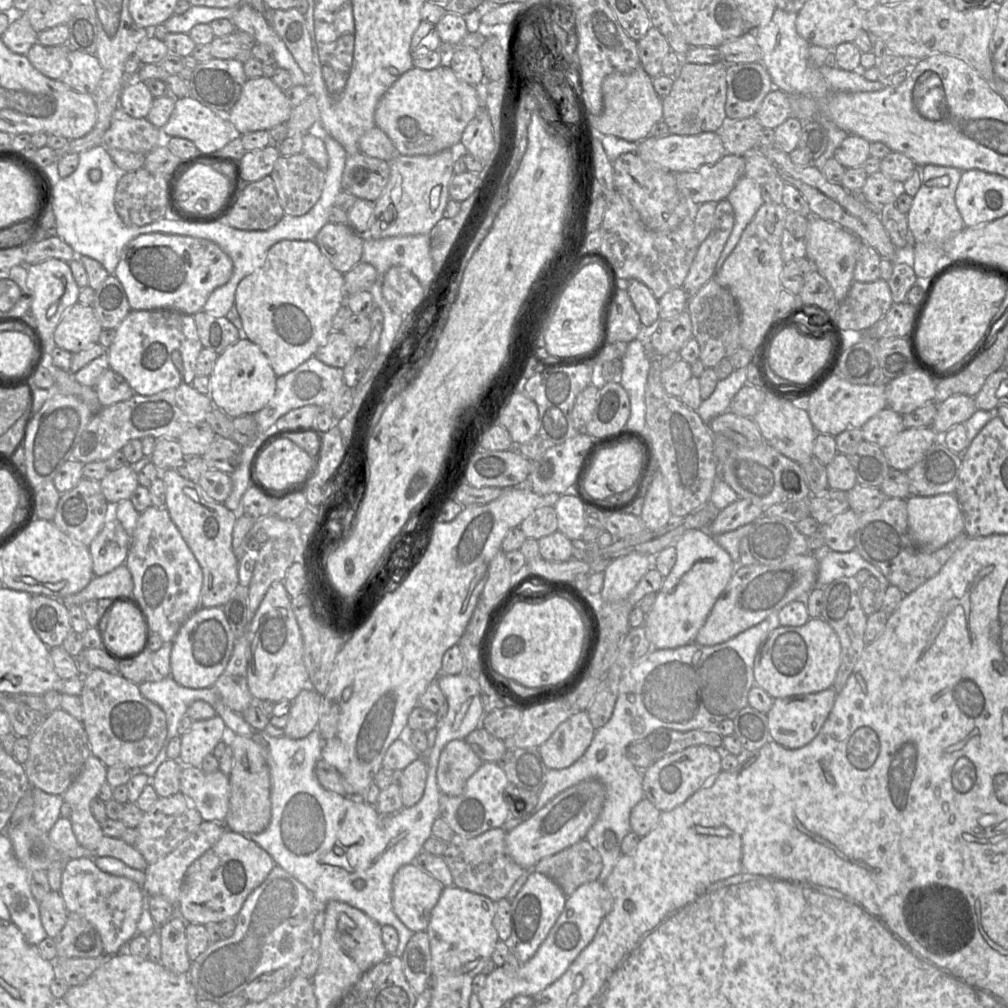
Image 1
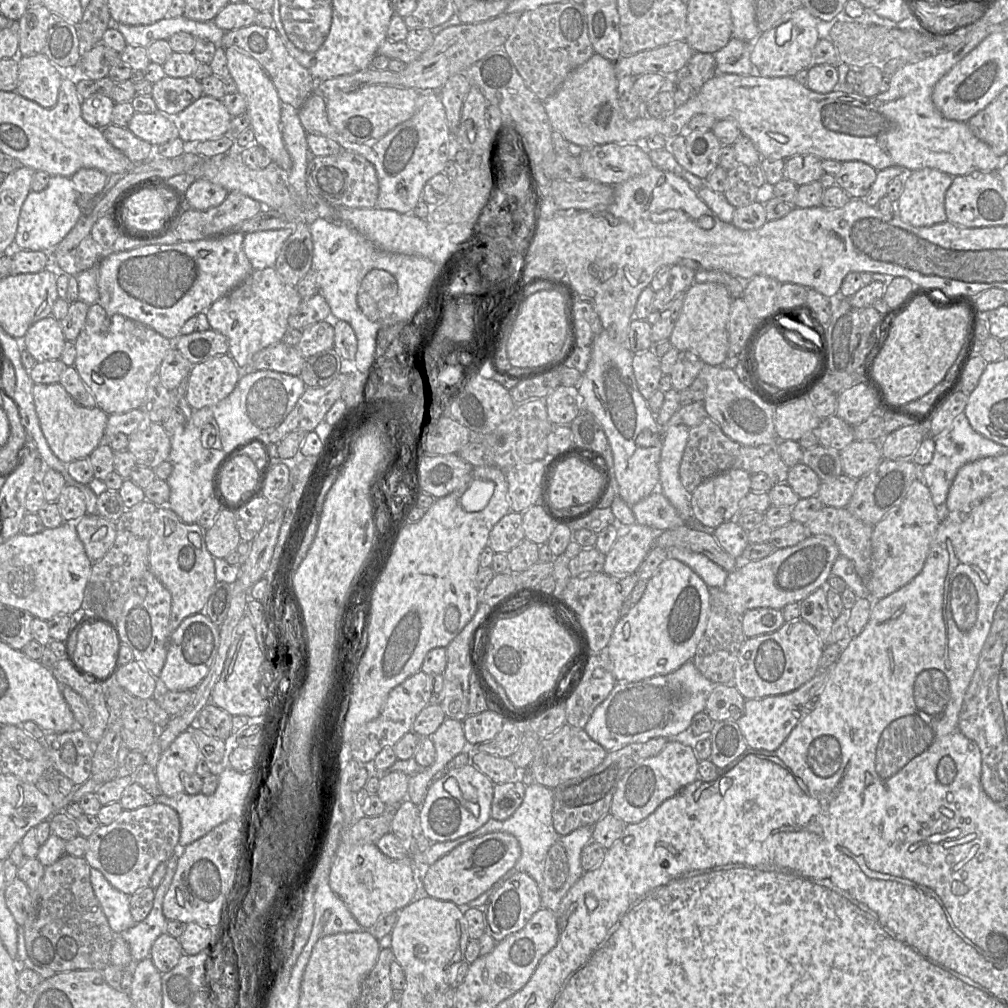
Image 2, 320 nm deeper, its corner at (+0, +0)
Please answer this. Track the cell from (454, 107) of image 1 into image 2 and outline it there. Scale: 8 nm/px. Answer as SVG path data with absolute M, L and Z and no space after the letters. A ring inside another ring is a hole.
M371 85L371 86L363 87L354 92L350 92L344 95L335 95L331 98L328 98L326 100L328 120L330 124L333 125L347 140L355 143L360 143L360 144L374 144L379 139L383 138L391 130L393 130L397 125L407 121L417 112L417 99L419 98L420 94L421 92L419 90L412 89L412 88L398 88L398 87L385 86L385 85Z

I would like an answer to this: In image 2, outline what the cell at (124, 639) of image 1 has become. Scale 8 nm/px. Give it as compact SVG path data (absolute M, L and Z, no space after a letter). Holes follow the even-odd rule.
M85 620L77 632L72 665L94 678L105 676L115 664L120 644L117 632L108 624Z

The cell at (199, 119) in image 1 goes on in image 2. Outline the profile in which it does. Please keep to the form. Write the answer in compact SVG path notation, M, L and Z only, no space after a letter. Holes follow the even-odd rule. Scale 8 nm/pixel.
M159 111L155 113L135 113L127 128L138 138L158 147L178 137L178 130L172 116Z

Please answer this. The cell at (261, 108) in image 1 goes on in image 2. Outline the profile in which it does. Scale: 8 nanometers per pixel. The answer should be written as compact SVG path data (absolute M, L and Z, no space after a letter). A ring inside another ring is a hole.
M206 95L172 116L183 142L219 139L227 132L232 118L221 100Z

